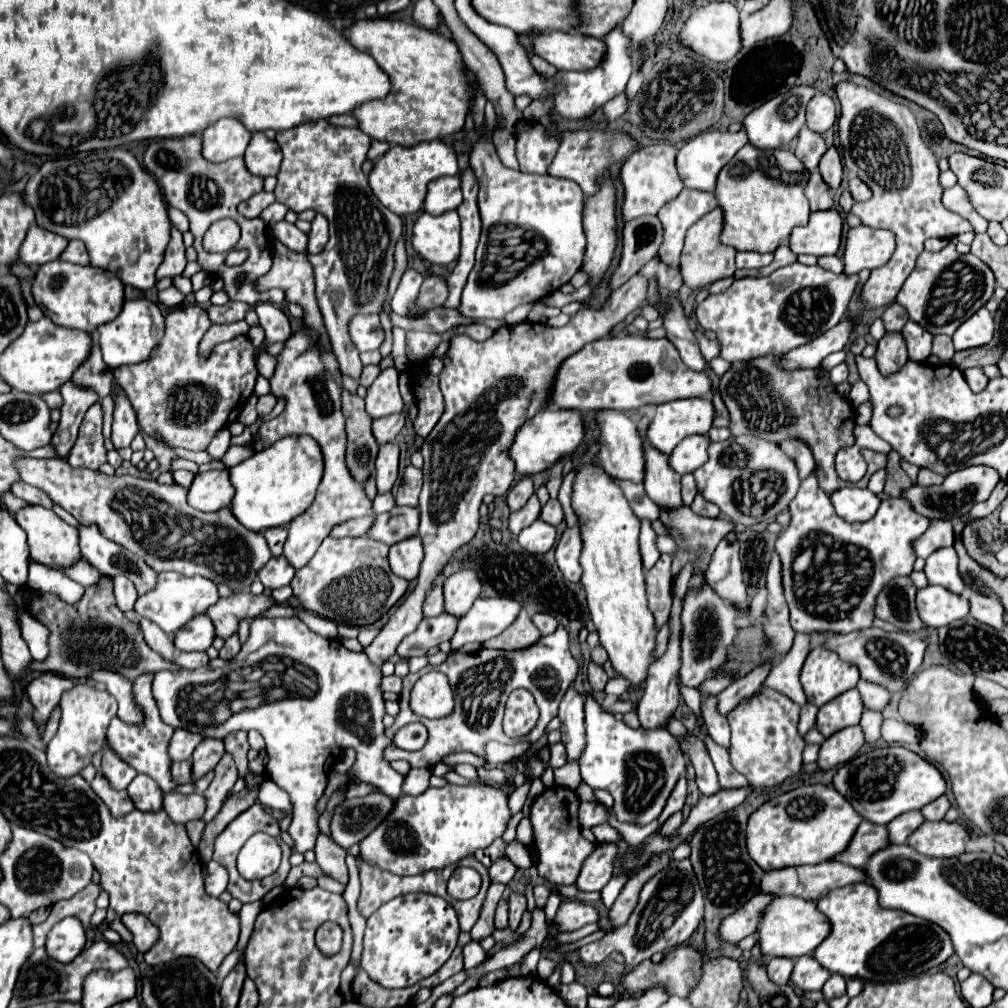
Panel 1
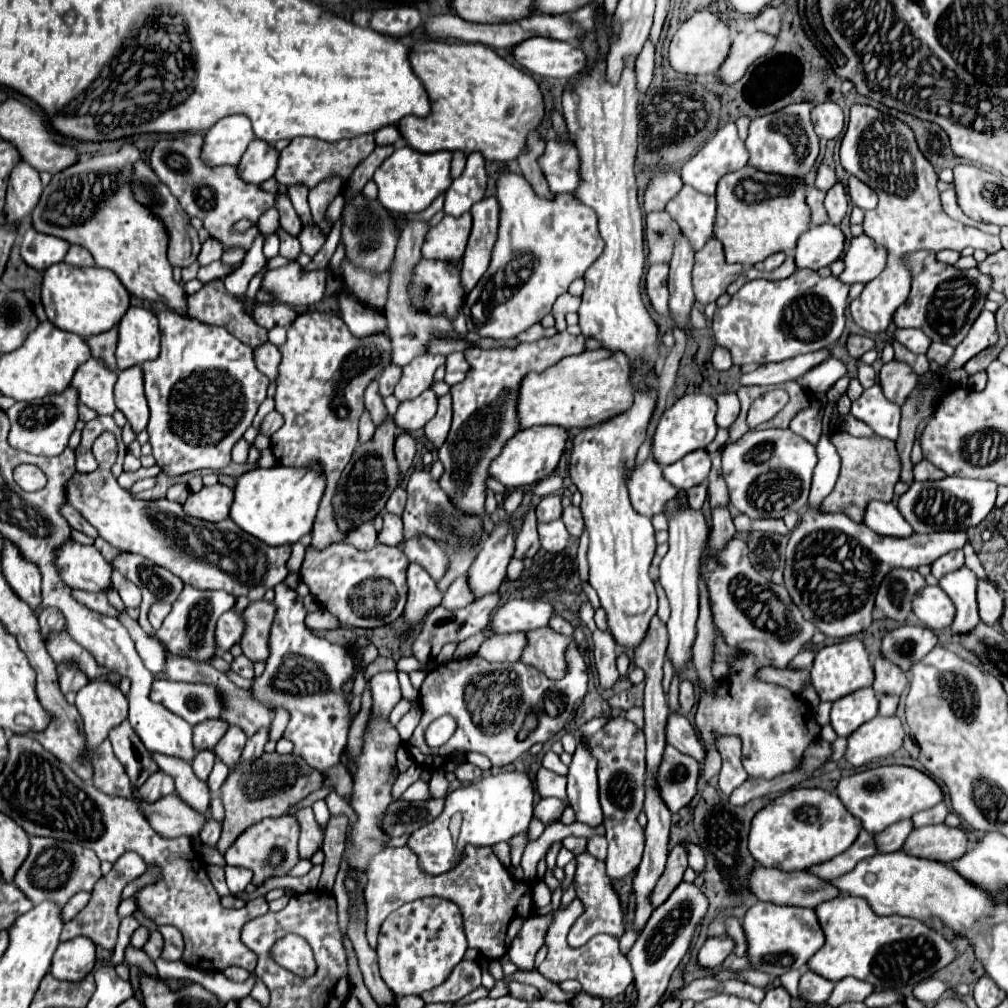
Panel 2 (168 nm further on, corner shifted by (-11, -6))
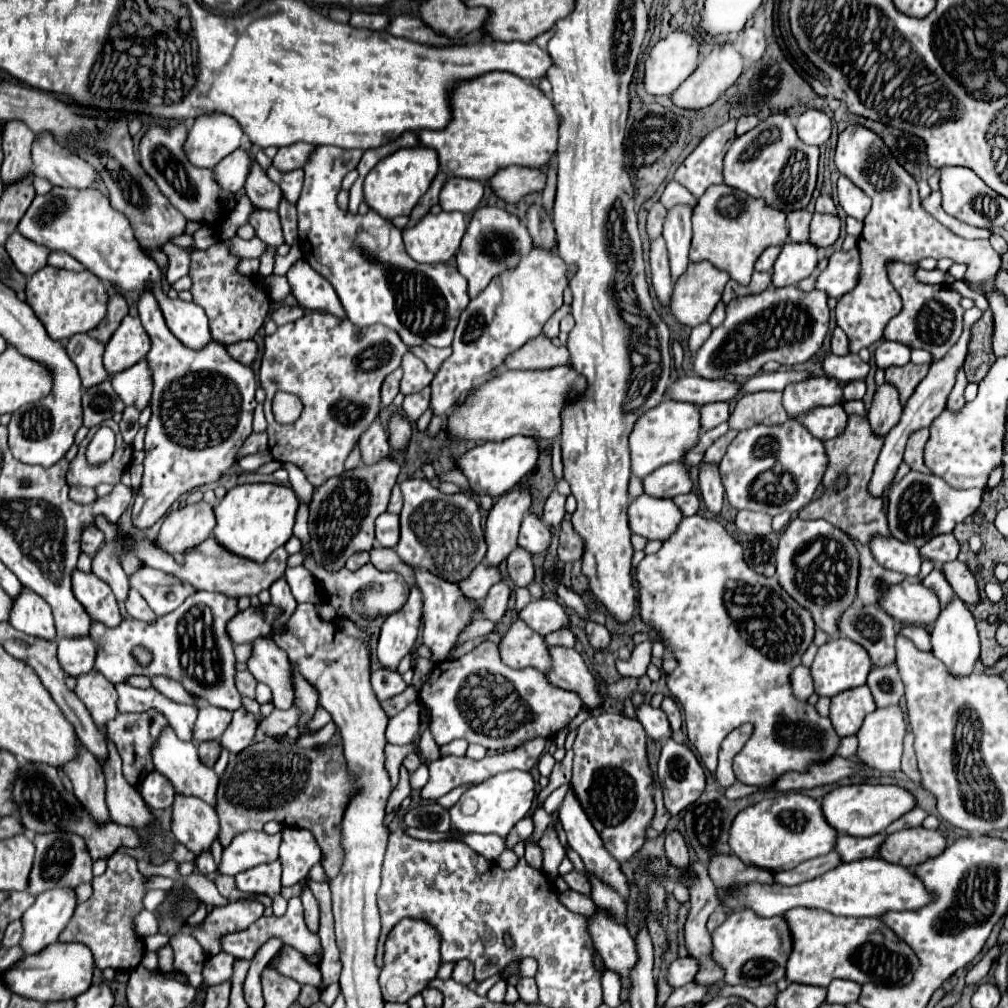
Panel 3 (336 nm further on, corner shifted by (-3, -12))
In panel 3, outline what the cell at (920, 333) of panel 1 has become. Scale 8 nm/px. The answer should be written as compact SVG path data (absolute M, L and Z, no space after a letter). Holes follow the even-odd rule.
M883 341L875 351L875 363L881 369L887 369L889 365L905 365L911 359L911 349L897 341Z

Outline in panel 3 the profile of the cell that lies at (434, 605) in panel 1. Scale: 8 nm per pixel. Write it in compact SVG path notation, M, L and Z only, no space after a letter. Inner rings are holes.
M481 563L471 571L471 577L467 577L467 581L459 581L457 585L459 585L463 597L479 601L487 595L491 585L495 585L499 579L501 579L499 569L493 569L493 567L487 567L485 563Z

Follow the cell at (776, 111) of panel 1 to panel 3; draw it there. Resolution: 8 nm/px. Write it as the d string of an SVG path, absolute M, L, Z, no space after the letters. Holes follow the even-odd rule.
M771 115L757 127L737 137L725 155L725 183L745 191L751 197L761 197L767 205L785 213L803 209L815 189L819 147L807 145L795 131L795 121L789 115Z

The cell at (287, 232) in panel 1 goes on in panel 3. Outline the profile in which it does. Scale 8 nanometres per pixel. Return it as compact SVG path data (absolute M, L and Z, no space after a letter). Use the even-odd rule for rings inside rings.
M255 161L245 183L245 191L255 209L273 209L273 211L279 209L281 189L267 177L265 171L261 171L261 167Z

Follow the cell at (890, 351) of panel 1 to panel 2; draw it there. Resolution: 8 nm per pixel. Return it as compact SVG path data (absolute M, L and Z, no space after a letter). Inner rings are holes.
M891 361L883 365L879 373L879 385L883 389L883 395L901 407L907 401L909 393L915 389L917 375L905 363Z

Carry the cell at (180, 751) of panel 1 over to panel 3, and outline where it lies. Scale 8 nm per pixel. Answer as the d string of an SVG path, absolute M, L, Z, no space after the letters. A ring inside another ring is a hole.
M203 703L199 707L199 717L193 729L193 741L195 743L203 743L203 741L217 741L223 731L227 729L227 725L231 723L231 711L227 709L219 709L213 705Z

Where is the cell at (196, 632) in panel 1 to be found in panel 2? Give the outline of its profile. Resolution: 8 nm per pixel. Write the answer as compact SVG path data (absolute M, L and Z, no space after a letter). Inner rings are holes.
M235 609L223 613L217 627L219 651L229 651L235 643L241 641L243 633L245 633L245 621L241 619L241 615Z

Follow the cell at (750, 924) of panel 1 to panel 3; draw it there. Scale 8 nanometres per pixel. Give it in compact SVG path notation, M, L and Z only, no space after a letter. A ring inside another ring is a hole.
M683 957L671 963L669 971L667 971L667 979L671 987L681 987L687 985L695 979L695 969L699 969L699 963L693 957Z

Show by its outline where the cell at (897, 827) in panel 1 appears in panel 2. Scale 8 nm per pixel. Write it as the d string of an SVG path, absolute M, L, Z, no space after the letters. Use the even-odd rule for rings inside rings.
M899 821L891 827L887 827L885 831L873 835L875 837L875 847L879 853L891 853L891 851L899 851L907 839L907 835L913 831L913 823L911 821Z

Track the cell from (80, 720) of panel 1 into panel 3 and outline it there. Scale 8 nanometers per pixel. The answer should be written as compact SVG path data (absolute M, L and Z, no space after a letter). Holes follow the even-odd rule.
M87 673L77 679L77 697L85 703L97 729L103 729L107 721L117 717L117 693L115 685L109 683L101 673Z

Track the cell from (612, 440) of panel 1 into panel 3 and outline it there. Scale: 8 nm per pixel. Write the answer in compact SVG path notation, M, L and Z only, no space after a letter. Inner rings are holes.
M641 493L629 505L629 525L633 533L647 539L665 541L681 521L681 513L671 499L655 499Z

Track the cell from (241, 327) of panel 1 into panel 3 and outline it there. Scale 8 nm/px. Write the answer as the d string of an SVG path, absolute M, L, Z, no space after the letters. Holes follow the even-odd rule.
M215 243L205 251L191 253L189 277L193 279L193 303L205 309L209 317L211 337L223 345L233 345L241 339L253 339L253 335L259 331L265 317L269 315L269 295L257 289L251 277L241 277L235 273L237 261L239 259L231 257L223 243Z

